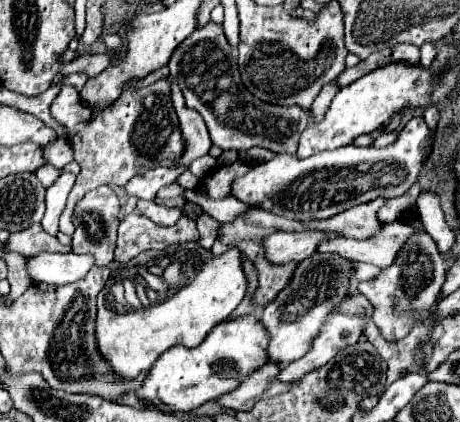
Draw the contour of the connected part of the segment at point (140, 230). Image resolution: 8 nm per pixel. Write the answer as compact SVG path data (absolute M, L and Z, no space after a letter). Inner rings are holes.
M131 213L124 217L119 224L115 261L127 263L135 255L151 249L165 249L169 245L199 241L199 231L195 221L181 217L173 227L157 227L145 215Z

